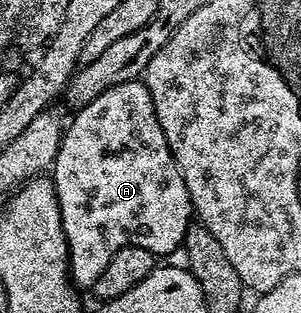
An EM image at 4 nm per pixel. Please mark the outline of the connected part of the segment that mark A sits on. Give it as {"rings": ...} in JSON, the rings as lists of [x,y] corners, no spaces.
{"rings":[[[133,80],[120,86],[112,86],[112,90],[104,90],[88,106],[77,109],[73,113],[74,121],[65,125],[61,144],[58,147],[58,153],[54,159],[52,169],[52,181],[54,183],[55,193],[58,196],[59,208],[62,211],[63,232],[66,235],[67,250],[69,252],[69,275],[70,279],[79,289],[93,289],[95,282],[104,273],[105,267],[112,261],[113,256],[122,247],[143,247],[148,250],[155,258],[162,258],[169,252],[174,252],[183,247],[186,232],[192,223],[192,209],[190,206],[190,195],[188,186],[184,186],[184,178],[180,174],[178,164],[174,161],[172,150],[164,138],[164,130],[156,118],[154,103],[150,97],[150,92],[146,89],[145,83]]]}

